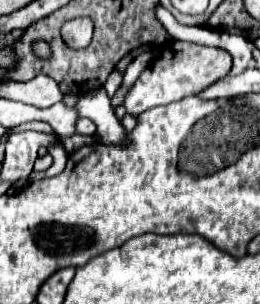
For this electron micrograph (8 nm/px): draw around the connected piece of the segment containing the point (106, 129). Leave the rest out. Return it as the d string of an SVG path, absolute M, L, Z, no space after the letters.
M96 89L76 103L76 109L82 117L88 117L96 123L98 131L95 136L103 144L120 145L126 143L128 131L120 123L120 119L114 113L114 107L110 105L110 97L104 89Z

